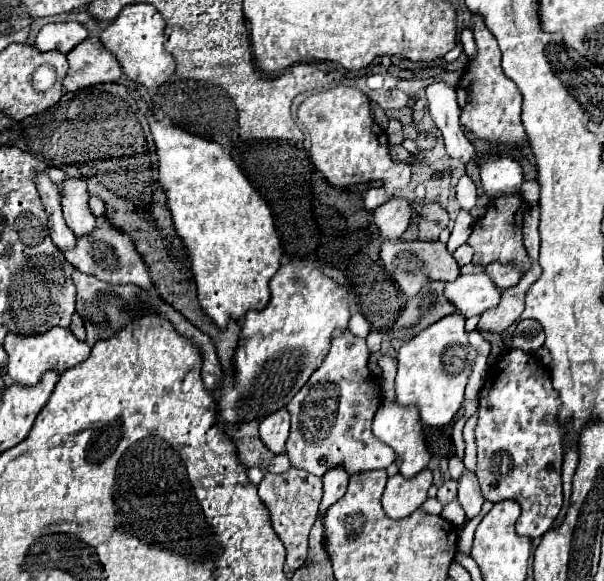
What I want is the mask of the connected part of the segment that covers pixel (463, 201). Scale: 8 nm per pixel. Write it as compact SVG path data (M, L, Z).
M468 175L460 177L460 181L458 181L458 185L456 185L456 199L460 203L460 209L470 211L474 207L474 181Z

